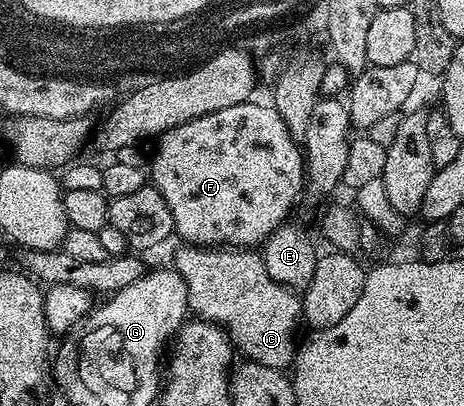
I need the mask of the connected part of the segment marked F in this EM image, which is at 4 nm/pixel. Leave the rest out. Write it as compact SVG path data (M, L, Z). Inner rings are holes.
M249 99L238 103L234 107L222 107L222 111L207 113L201 117L190 119L186 123L176 125L160 134L155 142L156 154L152 157L152 169L150 165L150 181L156 186L157 191L166 199L166 207L170 207L172 216L172 227L175 236L181 237L181 242L201 247L239 247L241 249L252 249L263 246L264 240L271 235L279 225L285 224L296 205L296 196L303 194L306 189L306 166L304 164L304 151L301 142L295 141L283 122L282 115L272 104L259 105L256 99Z

